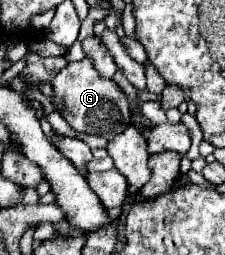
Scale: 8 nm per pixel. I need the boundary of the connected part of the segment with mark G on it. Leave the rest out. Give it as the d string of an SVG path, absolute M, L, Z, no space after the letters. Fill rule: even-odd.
M82 59L74 65L66 65L64 71L60 71L52 79L52 105L54 111L60 113L68 125L76 133L88 133L88 135L100 135L106 139L112 139L120 135L130 125L130 107L124 91L116 83L108 83L96 75L96 69L88 59Z

